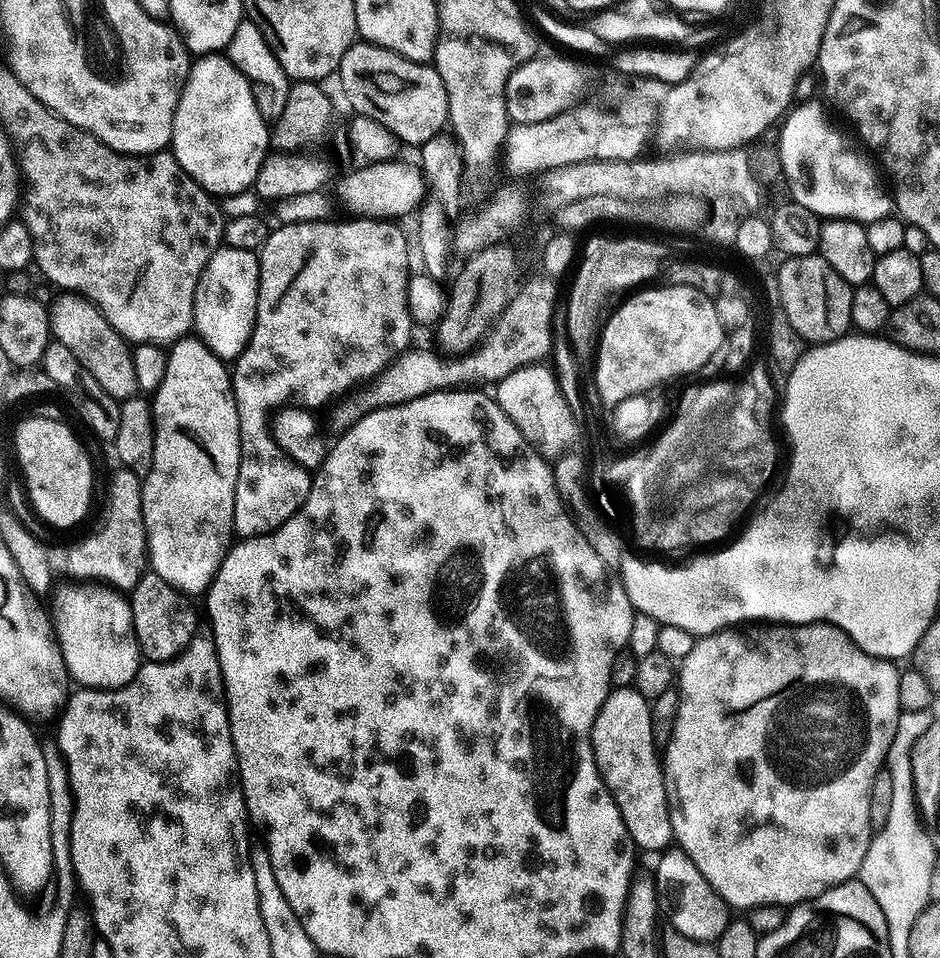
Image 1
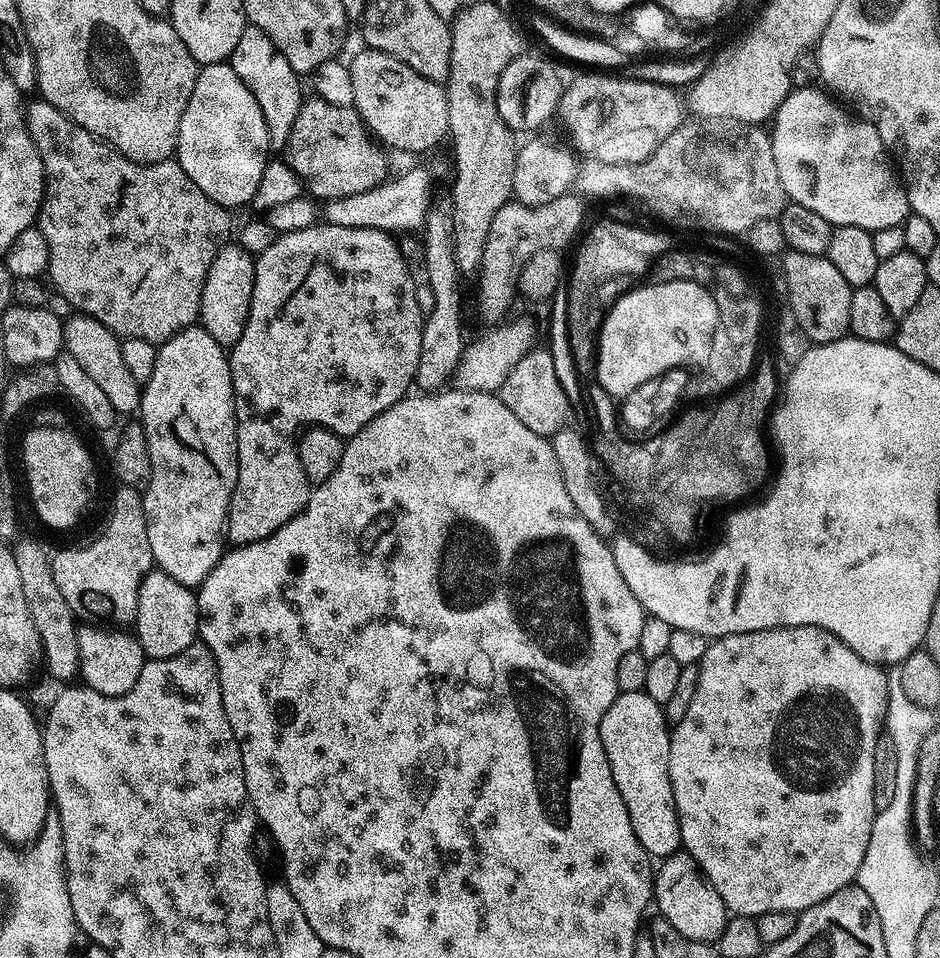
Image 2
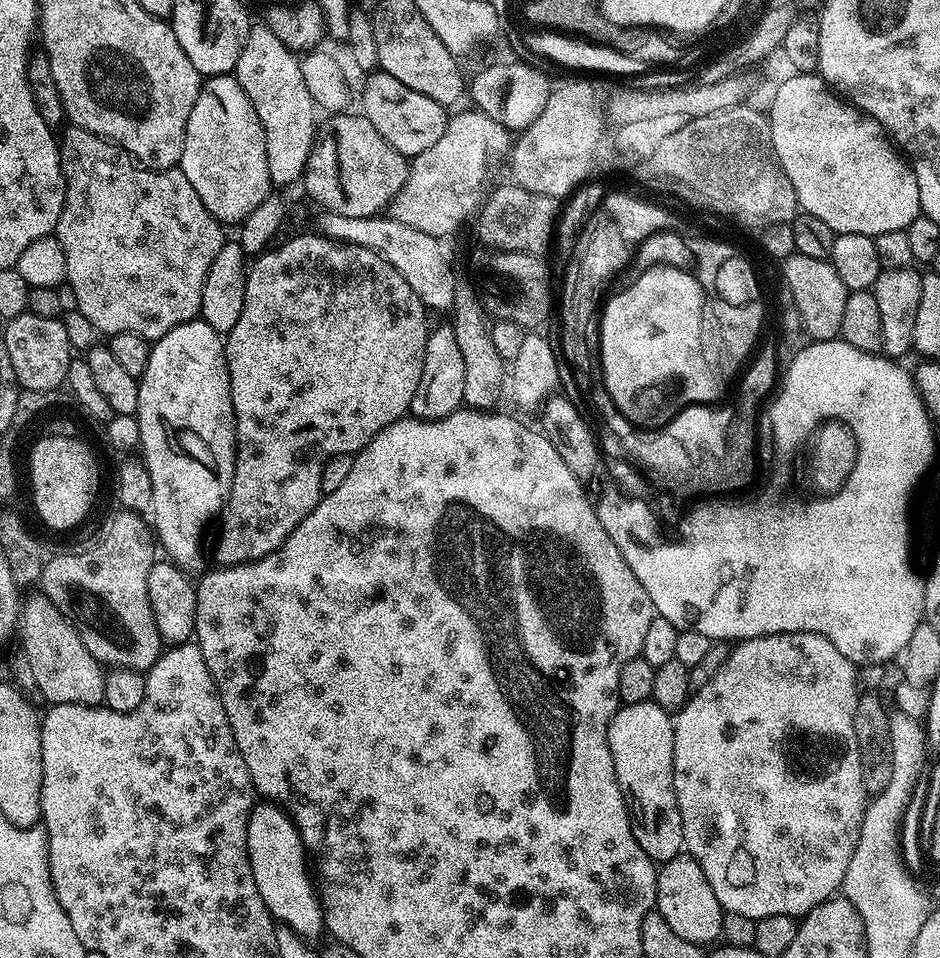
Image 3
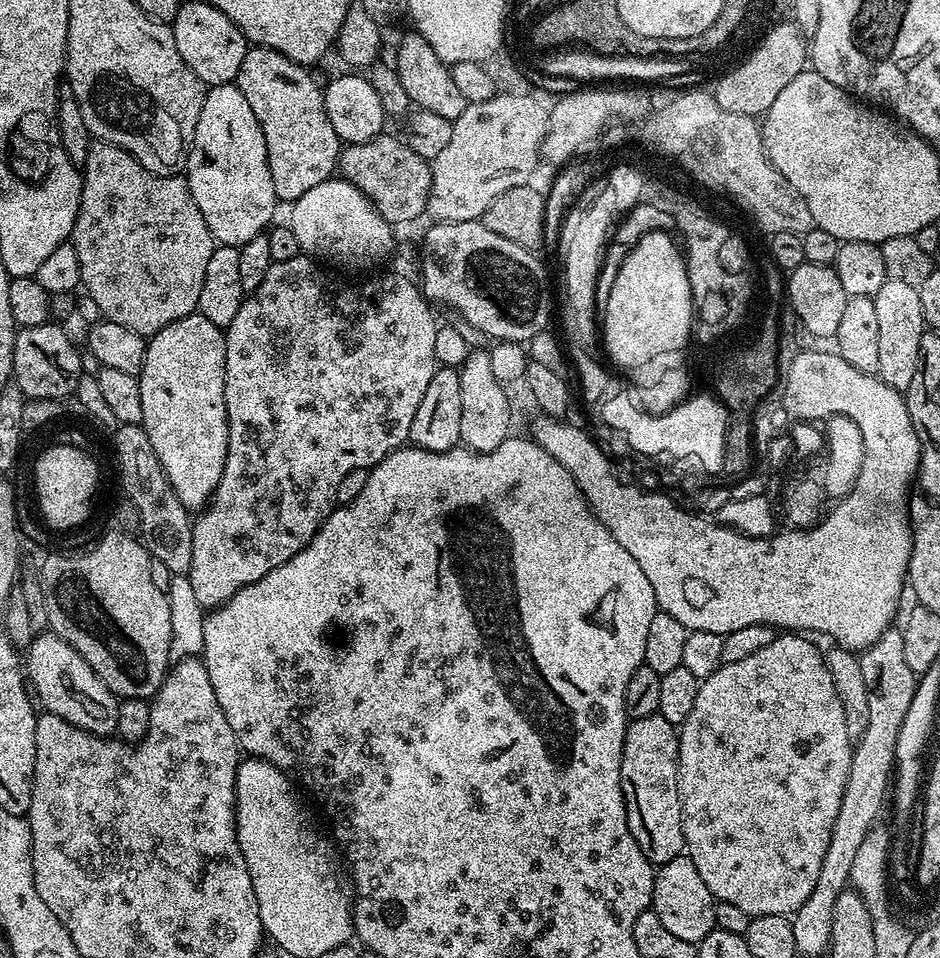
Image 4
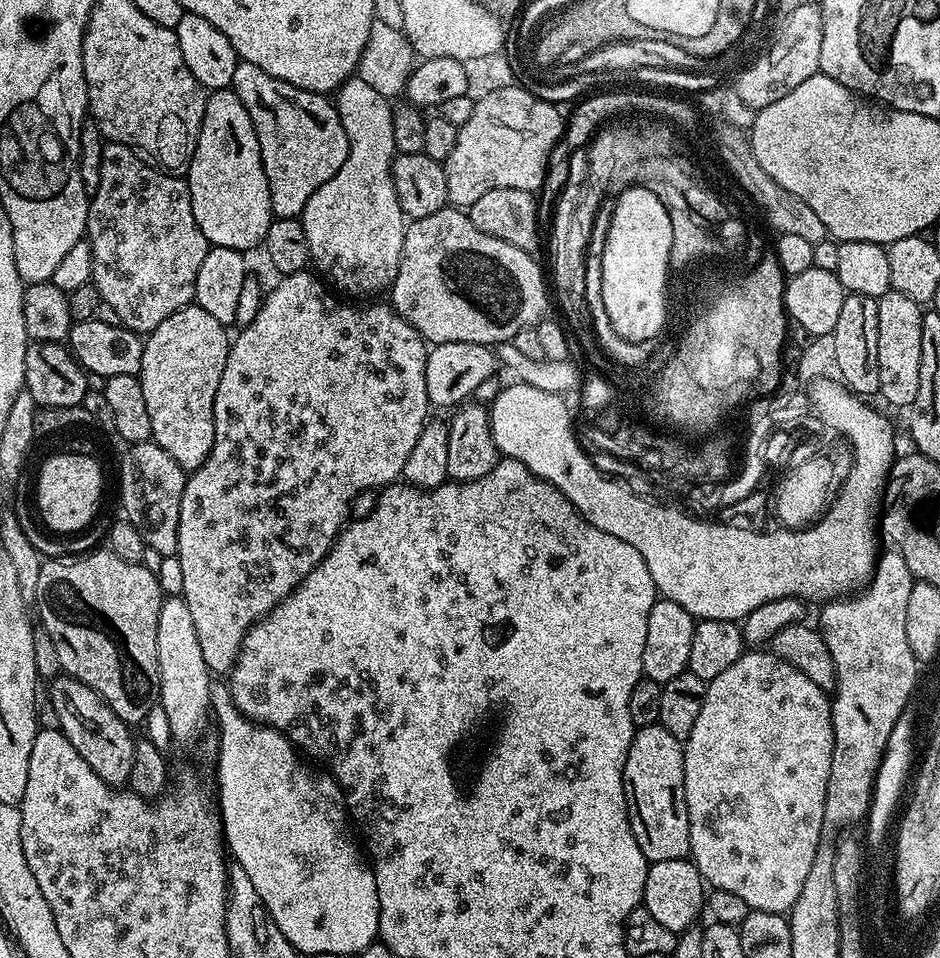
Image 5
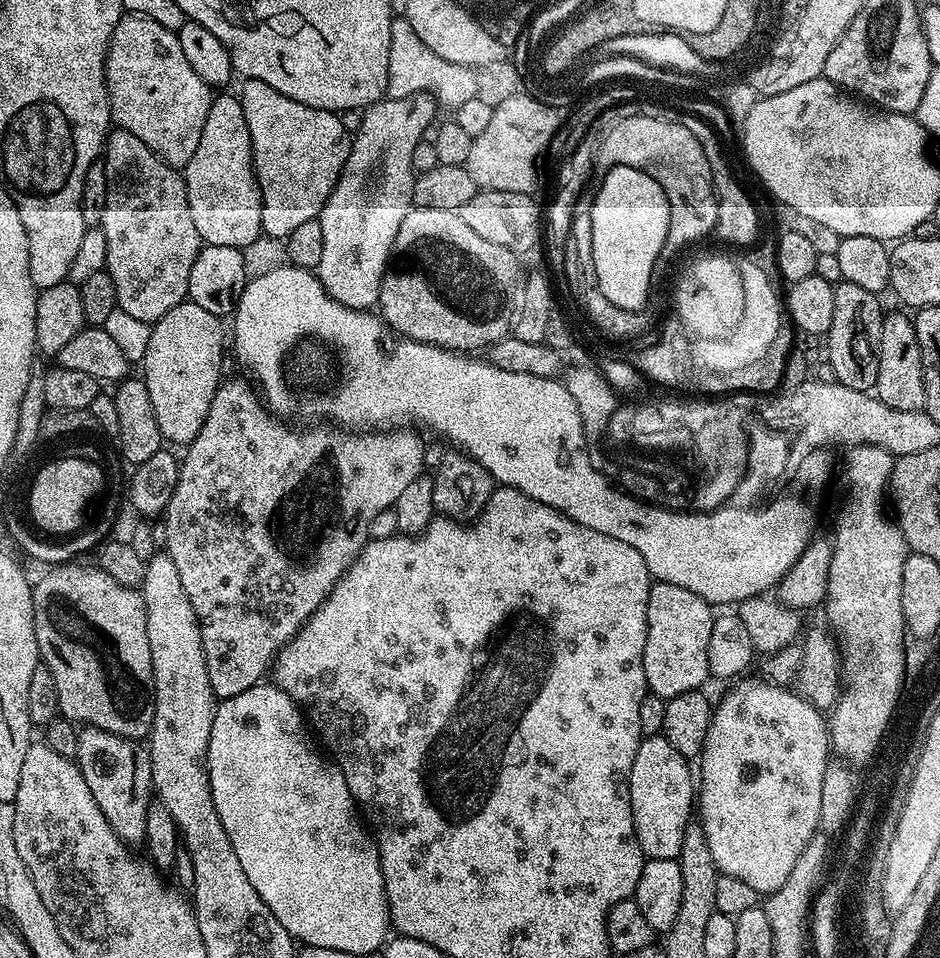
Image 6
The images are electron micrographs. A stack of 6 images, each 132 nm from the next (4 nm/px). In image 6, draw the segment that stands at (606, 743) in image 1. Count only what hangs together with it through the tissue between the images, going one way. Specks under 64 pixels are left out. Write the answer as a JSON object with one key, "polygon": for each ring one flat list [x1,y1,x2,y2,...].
{"polygon":[[664,735,641,739,634,766,630,766,628,789,636,837,649,860,674,860,680,855,682,838,694,816,694,772,688,768,690,762]]}

